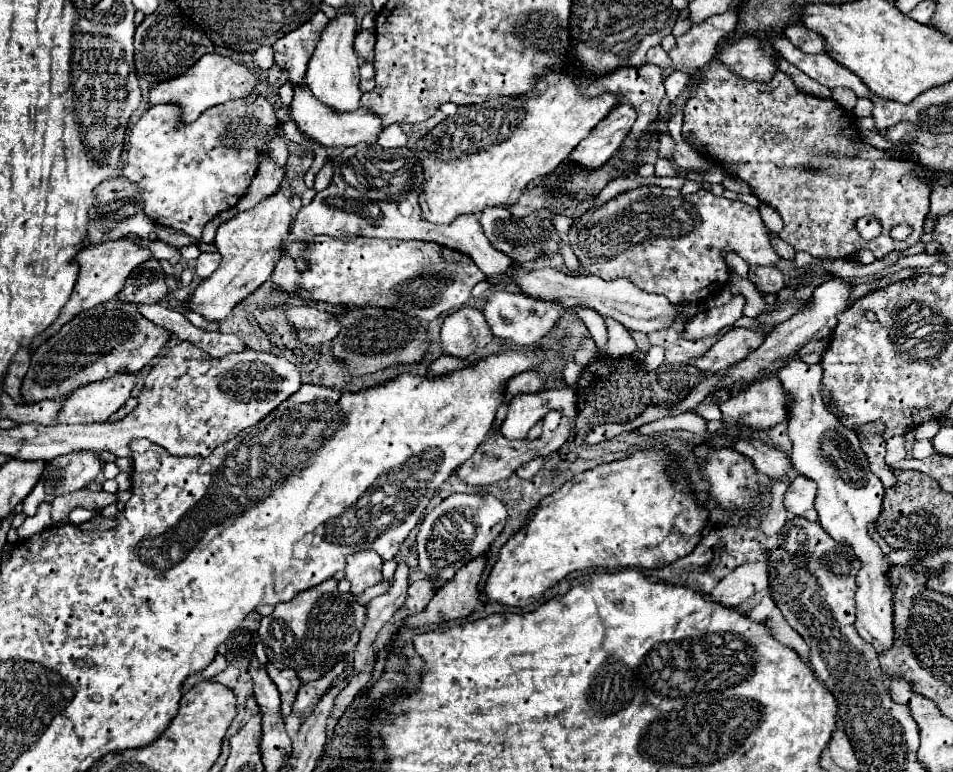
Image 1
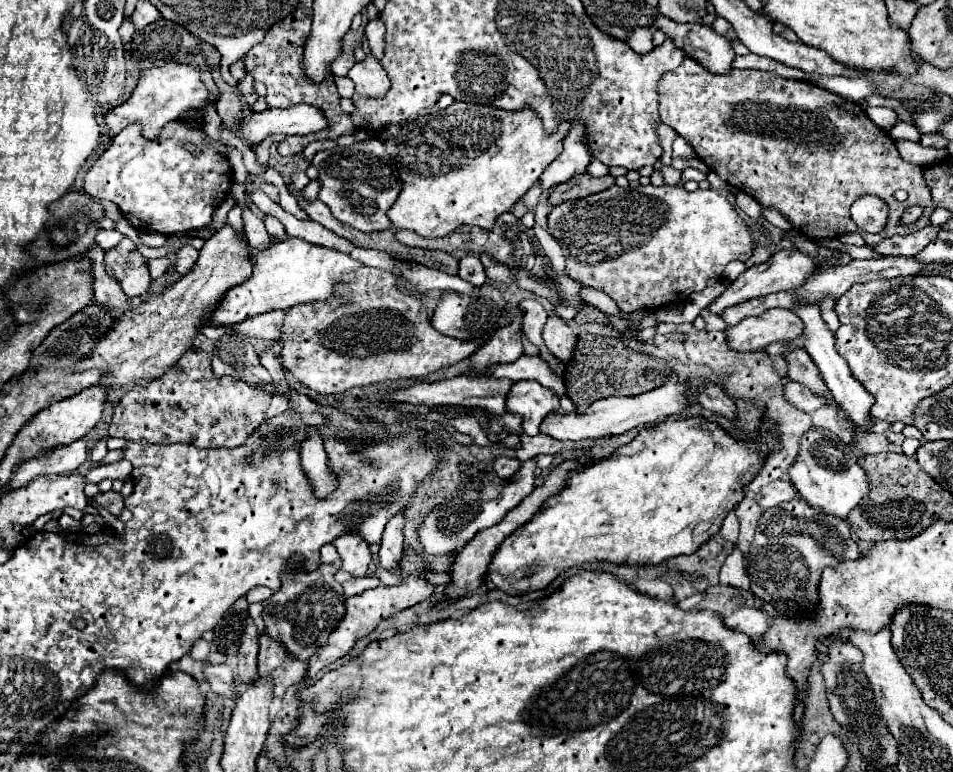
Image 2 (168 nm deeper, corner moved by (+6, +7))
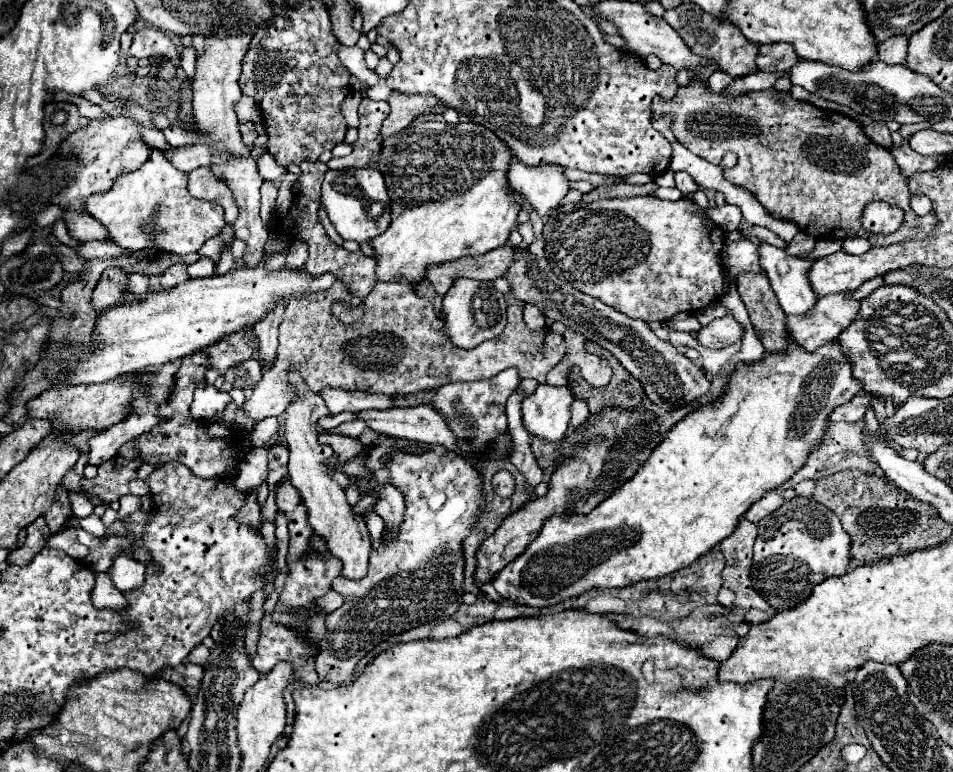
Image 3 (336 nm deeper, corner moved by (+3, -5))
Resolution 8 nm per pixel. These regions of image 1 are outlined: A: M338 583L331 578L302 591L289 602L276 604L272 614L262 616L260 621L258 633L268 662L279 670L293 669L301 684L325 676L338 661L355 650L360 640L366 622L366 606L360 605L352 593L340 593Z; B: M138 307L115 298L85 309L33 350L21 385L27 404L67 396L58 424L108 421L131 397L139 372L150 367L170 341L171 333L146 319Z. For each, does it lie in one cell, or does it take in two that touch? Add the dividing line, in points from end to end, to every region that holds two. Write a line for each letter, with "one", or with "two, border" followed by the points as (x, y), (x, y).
A: one
B: two, border (138, 373), (120, 371), (99, 381), (88, 382), (72, 390), (68, 396)

